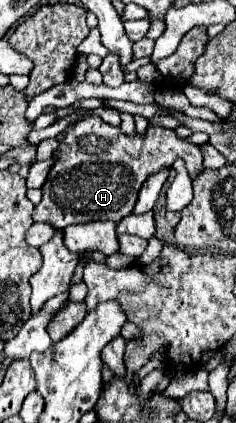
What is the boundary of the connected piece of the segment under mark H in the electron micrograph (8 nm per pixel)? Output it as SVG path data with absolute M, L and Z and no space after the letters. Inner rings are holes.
M99 116L83 118L71 124L53 154L55 164L49 170L45 182L43 200L35 206L33 220L47 222L63 230L69 224L93 222L93 220L113 220L133 212L141 184L157 172L159 168L171 166L177 158L183 158L191 180L195 180L203 168L203 156L199 146L189 144L169 128L147 128L147 140L141 136L125 138L119 128L103 122Z

